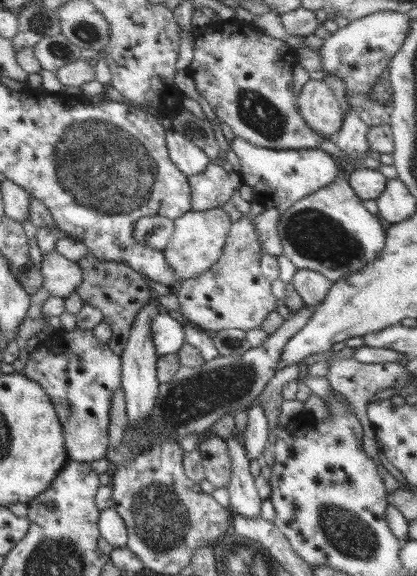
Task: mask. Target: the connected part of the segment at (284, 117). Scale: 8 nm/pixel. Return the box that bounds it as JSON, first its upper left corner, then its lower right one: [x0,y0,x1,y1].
[188,21,326,150]

